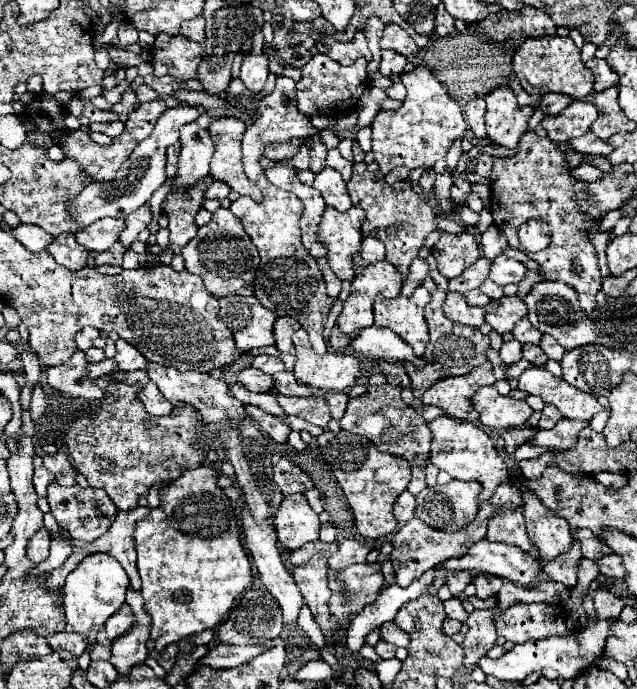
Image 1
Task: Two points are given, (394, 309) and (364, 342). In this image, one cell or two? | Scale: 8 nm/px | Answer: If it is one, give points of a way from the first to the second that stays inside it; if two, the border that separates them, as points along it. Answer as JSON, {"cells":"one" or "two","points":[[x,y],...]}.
{"cells":"two","points":[[374,324],[377,327],[390,329],[393,333],[399,335],[405,343],[412,347],[413,353],[417,357],[422,357]]}

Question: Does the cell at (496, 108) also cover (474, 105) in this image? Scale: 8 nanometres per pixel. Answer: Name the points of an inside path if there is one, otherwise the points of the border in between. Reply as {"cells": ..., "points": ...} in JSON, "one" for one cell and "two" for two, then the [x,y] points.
{"cells":"two","points":[[484,98],[486,103],[486,113],[484,116],[484,120],[486,125],[487,141]]}

